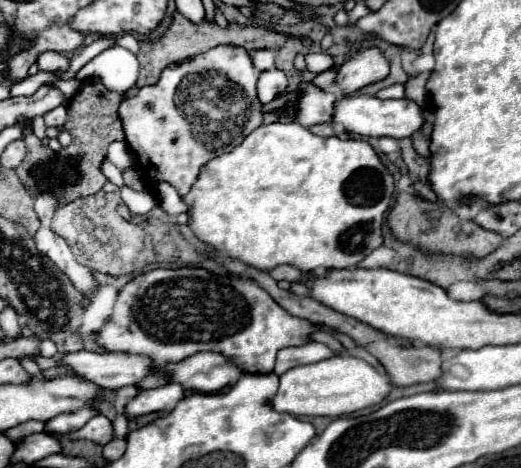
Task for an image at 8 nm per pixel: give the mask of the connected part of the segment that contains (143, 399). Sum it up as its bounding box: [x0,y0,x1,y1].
[126,382,184,418]

